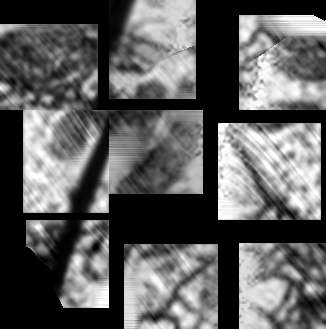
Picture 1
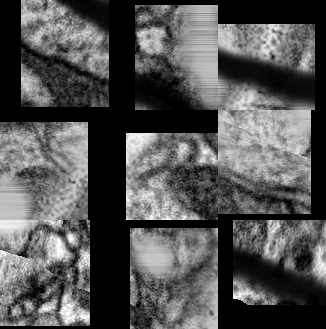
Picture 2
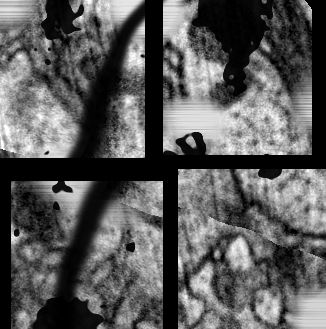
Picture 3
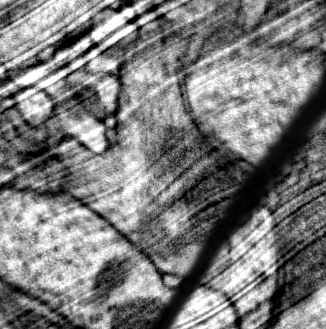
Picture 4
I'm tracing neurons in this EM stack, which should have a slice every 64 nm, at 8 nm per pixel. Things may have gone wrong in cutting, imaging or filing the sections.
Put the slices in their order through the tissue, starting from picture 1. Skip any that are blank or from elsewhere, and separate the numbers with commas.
1, 4, 3, 2

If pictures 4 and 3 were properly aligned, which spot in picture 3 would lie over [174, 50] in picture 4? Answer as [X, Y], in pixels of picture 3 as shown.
[114, 288]

